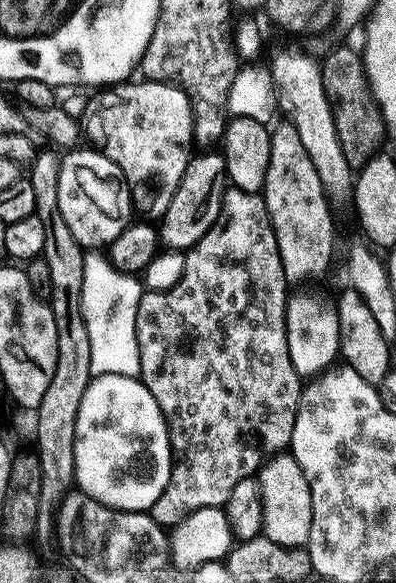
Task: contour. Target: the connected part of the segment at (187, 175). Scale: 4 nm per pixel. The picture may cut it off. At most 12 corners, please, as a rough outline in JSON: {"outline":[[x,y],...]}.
{"outline":[[197,154],[159,220],[160,246],[186,252],[215,225],[225,156]]}

